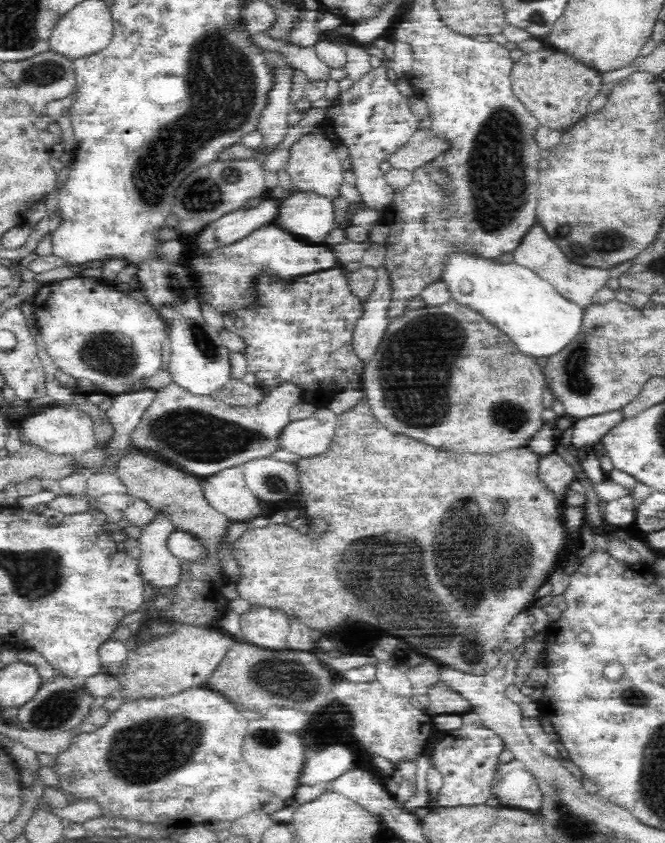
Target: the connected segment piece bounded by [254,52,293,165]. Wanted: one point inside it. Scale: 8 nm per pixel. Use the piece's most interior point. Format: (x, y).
(273, 127)

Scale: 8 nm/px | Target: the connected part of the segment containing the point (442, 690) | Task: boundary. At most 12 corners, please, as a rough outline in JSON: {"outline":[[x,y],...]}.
{"outline":[[448,682],[429,689],[431,717],[472,711],[470,699]]}

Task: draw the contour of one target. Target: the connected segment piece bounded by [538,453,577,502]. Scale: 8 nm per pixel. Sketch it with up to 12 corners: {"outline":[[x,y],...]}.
{"outline":[[557,453],[540,458],[540,477],[564,502],[576,486],[572,467]]}

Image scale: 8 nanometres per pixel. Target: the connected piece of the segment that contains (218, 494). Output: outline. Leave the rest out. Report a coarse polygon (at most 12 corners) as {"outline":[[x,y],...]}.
{"outline":[[243,465],[202,481],[206,499],[233,522],[260,516]]}

